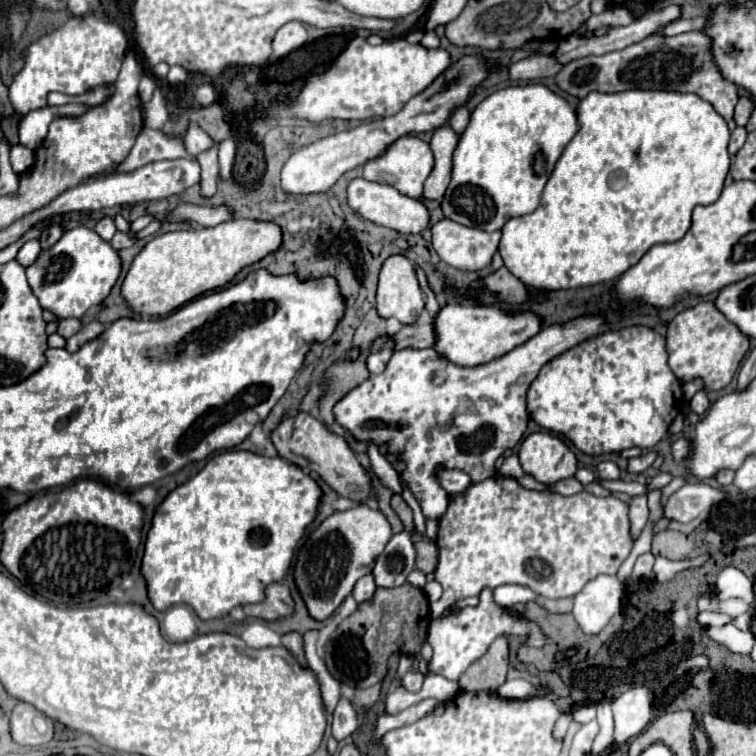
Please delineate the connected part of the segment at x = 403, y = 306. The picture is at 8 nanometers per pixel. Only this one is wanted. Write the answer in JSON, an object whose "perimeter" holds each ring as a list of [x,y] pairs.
{"perimeter":[[[403,255],[389,257],[379,275],[377,313],[383,319],[395,317],[403,325],[417,323],[425,309],[423,293],[415,277],[415,269]]]}

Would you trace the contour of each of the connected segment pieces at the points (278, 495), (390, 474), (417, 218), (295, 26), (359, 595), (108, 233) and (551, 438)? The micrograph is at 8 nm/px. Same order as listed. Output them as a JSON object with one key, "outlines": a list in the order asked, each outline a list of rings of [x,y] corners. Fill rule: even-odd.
{"outlines":[[[[225,451],[225,453],[217,455],[217,457],[213,457],[205,465],[205,469],[201,469],[193,479],[189,479],[187,483],[183,483],[175,491],[171,491],[167,495],[167,499],[155,511],[153,525],[151,525],[151,531],[149,531],[147,541],[145,541],[145,555],[143,555],[143,567],[141,567],[141,573],[147,579],[149,599],[151,599],[153,607],[157,611],[167,611],[171,605],[185,603],[185,605],[191,605],[201,619],[217,619],[217,617],[229,615],[231,609],[237,607],[237,605],[261,603],[265,599],[267,585],[277,583],[277,581],[281,581],[287,575],[299,539],[305,535],[305,529],[317,517],[317,509],[319,509],[321,497],[323,497],[323,491],[321,491],[321,487],[317,485],[317,481],[309,473],[305,473],[303,469],[291,465],[289,461],[285,461],[285,459],[279,456],[266,457],[255,455],[251,451]]],[[[375,443],[369,445],[369,459],[371,459],[371,467],[373,467],[373,473],[379,477],[379,481],[391,489],[393,493],[401,493],[401,483],[399,483],[399,475],[397,471],[393,469],[393,465],[383,457],[379,455],[379,449]]],[[[361,177],[353,179],[347,185],[347,203],[363,219],[369,219],[369,221],[373,221],[377,225],[383,225],[383,227],[397,229],[401,233],[413,233],[415,235],[421,229],[425,229],[427,221],[429,221],[429,213],[427,213],[427,209],[423,207],[421,201],[401,195],[395,187],[389,187],[385,183],[373,183],[373,181],[367,181],[367,179],[361,179]]],[[[289,21],[289,23],[285,23],[285,25],[277,31],[277,35],[275,35],[275,39],[273,39],[273,47],[271,47],[273,51],[271,51],[271,57],[269,57],[267,61],[273,63],[273,61],[283,59],[283,57],[289,55],[291,51],[299,49],[305,41],[307,41],[307,31],[305,31],[305,27],[303,27],[299,21]]],[[[367,573],[365,577],[361,577],[361,579],[355,583],[353,597],[355,597],[355,601],[357,601],[357,603],[369,601],[369,599],[373,597],[375,589],[377,589],[377,585],[375,585],[375,581],[373,581],[373,575],[371,575],[371,573]]],[[[105,217],[105,219],[101,219],[99,223],[97,223],[97,227],[95,227],[95,231],[99,233],[99,237],[103,237],[105,241],[111,241],[111,237],[115,235],[115,225],[113,225],[113,219],[109,219],[109,217]]],[[[531,433],[519,447],[519,463],[539,483],[555,483],[573,477],[577,459],[573,451],[551,433]]]]}

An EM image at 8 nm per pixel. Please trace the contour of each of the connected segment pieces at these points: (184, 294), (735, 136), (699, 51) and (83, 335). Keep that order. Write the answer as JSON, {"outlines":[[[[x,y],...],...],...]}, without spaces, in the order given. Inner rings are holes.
{"outlines":[[[[231,219],[209,229],[169,231],[149,241],[135,255],[123,279],[121,297],[139,315],[163,317],[201,293],[227,285],[245,265],[261,261],[277,247],[281,247],[281,229],[275,223],[257,223],[253,219]]],[[[737,127],[737,129],[731,133],[731,141],[729,141],[729,153],[731,153],[731,155],[735,155],[735,153],[743,147],[745,137],[747,137],[745,127]]],[[[701,31],[681,33],[675,37],[651,35],[639,43],[633,43],[621,51],[611,51],[605,55],[591,55],[585,59],[575,59],[561,67],[555,75],[555,83],[569,95],[583,99],[591,91],[617,93],[627,89],[667,89],[679,93],[695,93],[709,101],[723,119],[733,119],[733,109],[737,105],[737,87],[721,77],[717,65],[713,63],[709,51],[709,37]]],[[[89,321],[89,323],[83,323],[81,325],[81,329],[73,335],[73,337],[69,337],[67,339],[67,351],[77,351],[81,345],[85,345],[87,341],[91,341],[91,339],[95,339],[95,337],[99,337],[101,333],[105,331],[105,325],[101,325],[99,321]]]]}

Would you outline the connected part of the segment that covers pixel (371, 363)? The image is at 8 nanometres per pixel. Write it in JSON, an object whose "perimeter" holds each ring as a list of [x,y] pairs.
{"perimeter":[[[383,335],[383,337],[379,337],[379,339],[375,341],[375,345],[373,345],[373,349],[371,349],[371,355],[369,355],[369,359],[367,359],[367,367],[369,367],[369,371],[371,371],[373,375],[385,371],[389,359],[391,359],[391,355],[393,355],[393,349],[391,349],[391,347],[393,347],[393,341],[391,341],[391,337],[387,337],[387,335]]]}

